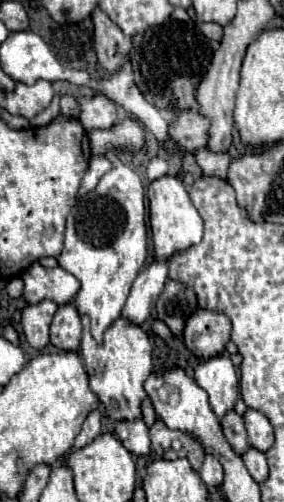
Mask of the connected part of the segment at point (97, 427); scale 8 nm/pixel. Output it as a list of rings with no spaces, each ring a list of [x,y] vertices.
[[[95,410],[93,416],[89,416],[89,418],[85,420],[81,434],[75,438],[75,444],[71,446],[71,450],[69,450],[67,454],[73,454],[75,450],[91,444],[91,442],[101,434],[101,422],[99,422],[99,420],[101,420],[101,414],[99,414],[99,410]]]

